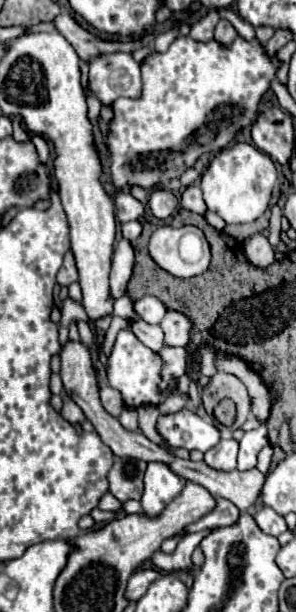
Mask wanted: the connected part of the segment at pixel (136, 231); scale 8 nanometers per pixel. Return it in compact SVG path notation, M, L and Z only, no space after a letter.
M134 220L134 222L122 224L122 236L124 236L126 240L136 240L140 234L142 234L142 222Z

